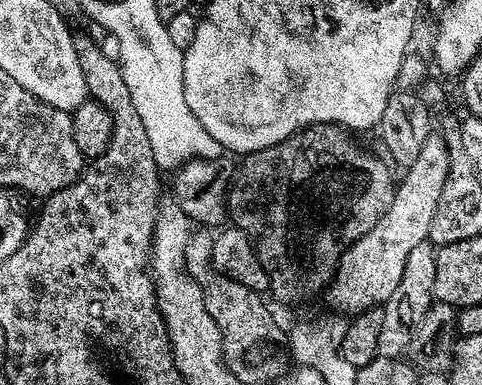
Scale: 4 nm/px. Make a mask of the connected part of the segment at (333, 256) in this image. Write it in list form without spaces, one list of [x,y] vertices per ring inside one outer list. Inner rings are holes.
[[[309,126],[269,148],[254,150],[252,154],[246,155],[238,163],[234,178],[231,179],[226,194],[230,221],[237,229],[244,230],[255,245],[265,272],[269,272],[270,293],[275,294],[279,302],[307,302],[318,294],[320,297],[330,286],[344,250],[361,240],[361,236],[365,236],[365,232],[369,232],[369,228],[373,228],[391,207],[397,185],[396,179],[391,179],[392,167],[382,157],[379,159],[365,147],[358,146],[350,137],[354,138],[342,126]],[[281,160],[285,174],[275,176],[267,184],[267,176],[275,174],[273,170]]]

